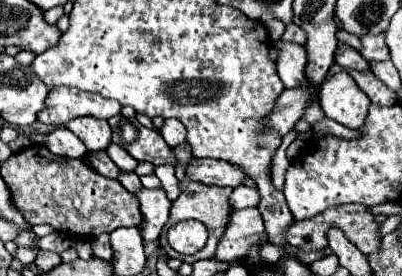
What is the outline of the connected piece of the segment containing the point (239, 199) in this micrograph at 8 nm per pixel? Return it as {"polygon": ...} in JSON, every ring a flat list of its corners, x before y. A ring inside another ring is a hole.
{"polygon":[[234,187,232,189,232,195,230,195,230,207,234,209,244,209,244,207,256,207,260,201,260,195,258,195,258,189,252,189,252,187]]}

